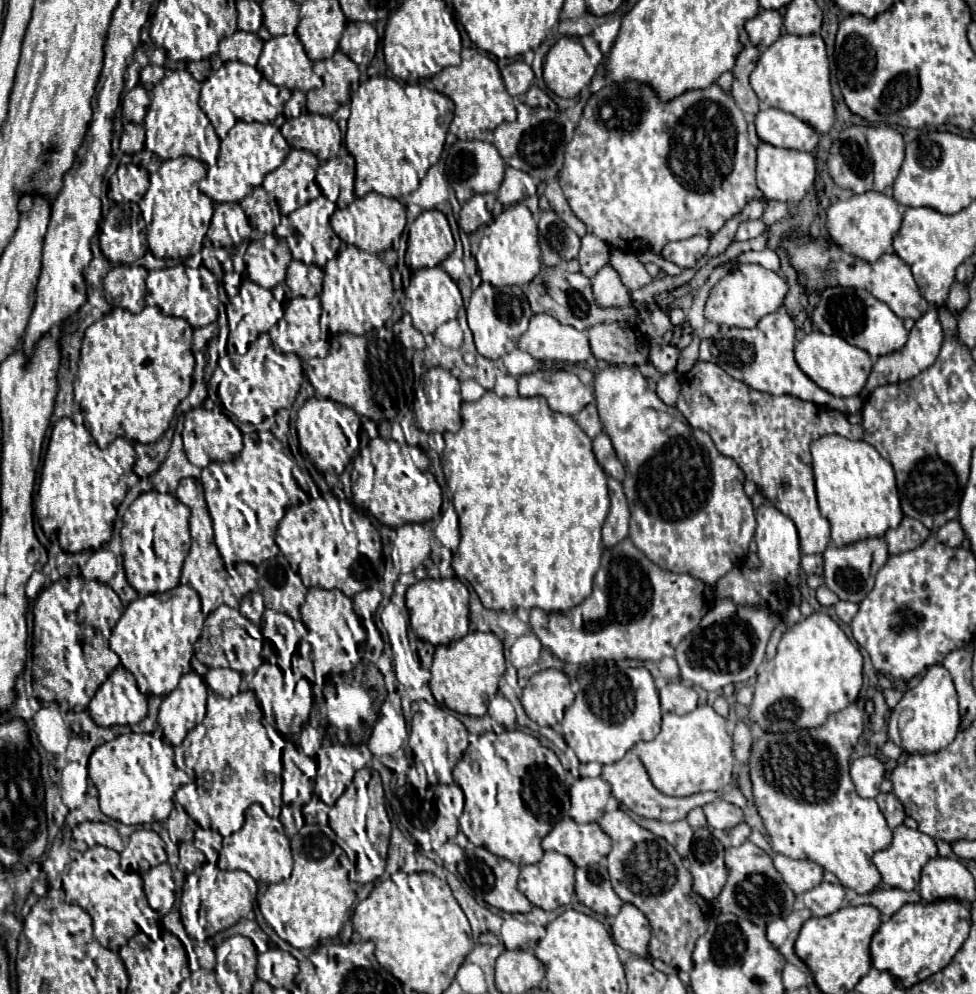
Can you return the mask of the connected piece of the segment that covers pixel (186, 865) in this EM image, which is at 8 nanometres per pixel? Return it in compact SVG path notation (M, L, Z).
M183 842L179 846L180 869L189 874L206 861L205 855L199 851L193 842Z

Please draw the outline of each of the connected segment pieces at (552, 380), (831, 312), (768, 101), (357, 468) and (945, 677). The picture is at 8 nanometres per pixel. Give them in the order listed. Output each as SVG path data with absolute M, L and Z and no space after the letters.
M536 371L518 379L520 397L544 397L552 411L576 415L594 401L594 391L568 371Z
M844 287L824 289L818 305L812 311L812 325L824 335L838 335L850 345L868 351L872 359L902 349L908 339L908 331L904 329L902 319L886 303L876 299L866 289L844 289Z
M782 35L770 45L758 59L756 69L750 75L750 85L760 99L762 109L782 109L796 115L804 123L812 125L816 133L824 135L832 129L836 113L830 84L830 70L826 45L820 35Z
M372 439L353 460L352 503L362 507L380 523L400 527L404 523L426 523L442 505L442 491L428 471L429 459L417 446L400 445L392 439Z
M934 665L928 669L924 679L910 691L904 693L904 697L898 701L898 705L892 709L890 721L888 721L888 739L902 749L906 755L916 753L938 753L946 745L950 745L958 733L958 697L952 683L950 673Z

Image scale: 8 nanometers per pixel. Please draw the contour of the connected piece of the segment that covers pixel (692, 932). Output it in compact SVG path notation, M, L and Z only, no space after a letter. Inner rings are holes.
M622 809L606 813L600 817L598 825L612 839L612 851L606 857L606 865L616 895L626 903L636 905L650 921L652 939L648 951L652 959L660 959L666 965L690 971L694 945L698 937L706 933L708 923L702 907L704 899L692 891L692 877L684 867L682 857L666 839L656 837L636 825Z

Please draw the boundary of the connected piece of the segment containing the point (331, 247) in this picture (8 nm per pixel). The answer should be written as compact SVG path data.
M318 197L304 207L290 213L290 225L296 242L288 245L293 260L324 267L328 259L334 259L340 247L340 239L330 227L330 215L336 205L326 197Z

